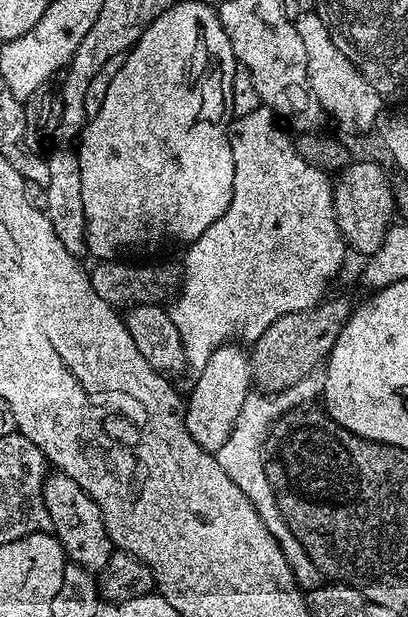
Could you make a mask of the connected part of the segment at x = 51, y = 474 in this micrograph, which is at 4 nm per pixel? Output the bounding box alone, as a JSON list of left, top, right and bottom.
[42,470,114,574]

